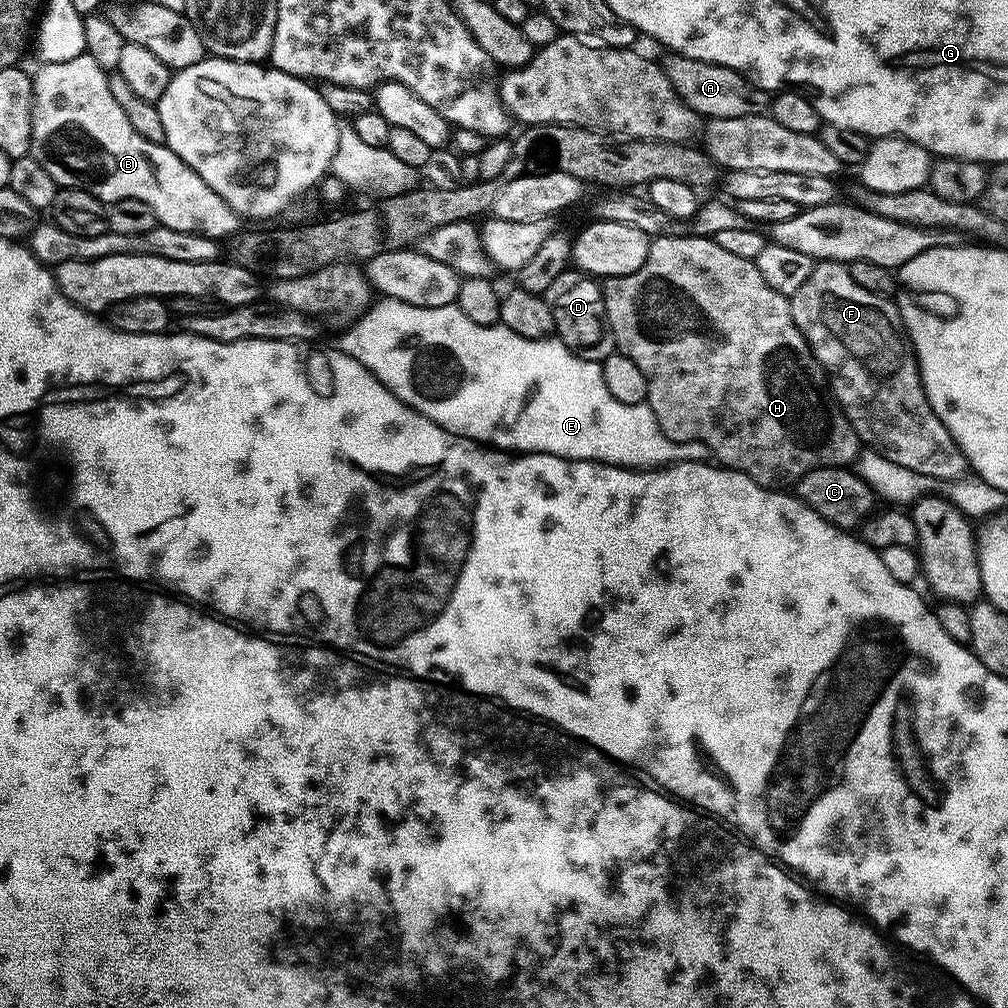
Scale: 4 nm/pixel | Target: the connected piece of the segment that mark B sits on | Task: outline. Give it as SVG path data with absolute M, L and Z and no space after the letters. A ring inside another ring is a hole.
M84 55L70 58L66 62L41 63L39 67L40 69L34 72L32 82L30 154L38 162L42 162L46 174L54 178L56 185L62 188L86 190L103 200L105 205L118 202L122 198L139 198L142 202L146 202L146 206L150 206L150 210L154 210L157 221L170 230L196 232L200 236L209 236L212 240L219 241L223 241L224 236L235 237L241 231L241 216L222 197L214 194L214 190L210 190L210 186L206 186L206 182L202 182L202 178L198 178L198 174L190 170L190 166L186 166L186 162L182 162L178 154L171 152L164 144L155 144L142 138L142 134L138 134L138 130L130 126L126 114L122 114L122 106L114 106L113 103L102 108L84 108ZM84 126L100 142L108 146L108 148L96 148L96 178L94 178L94 168L90 168L84 178Z

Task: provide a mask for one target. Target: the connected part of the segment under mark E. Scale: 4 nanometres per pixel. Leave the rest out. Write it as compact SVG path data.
M380 298L371 305L371 308L372 310L354 328L345 330L338 341L340 351L357 360L362 366L366 366L366 370L374 373L388 387L388 391L394 393L404 404L410 405L413 410L430 418L448 432L476 440L485 446L507 450L513 454L545 452L551 456L564 456L567 460L595 460L597 464L615 464L617 468L633 470L655 470L673 462L704 462L709 459L708 447L702 442L691 440L688 444L676 444L670 438L666 438L666 434L662 434L647 403L623 404L618 402L618 398L614 398L610 394L610 390L606 390L606 382L602 378L600 364L594 360L583 360L581 356L575 356L560 340L522 338L522 334L514 334L514 330L505 328L501 323L478 326L474 322L470 322L470 318L466 318L466 314L462 314L462 310L455 304L423 308L422 306L410 306L406 302Z

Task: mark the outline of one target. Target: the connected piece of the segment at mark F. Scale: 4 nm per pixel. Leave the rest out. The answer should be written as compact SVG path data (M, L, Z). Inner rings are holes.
M836 260L813 263L810 278L798 286L790 299L794 322L816 355L816 361L824 368L836 403L854 426L861 441L869 449L890 458L890 462L898 462L898 466L906 466L906 470L914 470L918 474L933 476L937 482L961 479L969 471L968 459L954 442L950 430L942 426L938 414L934 414L926 398L920 364L916 361L916 352L904 329L904 320L895 299L878 298L878 294L862 290L862 286L850 278L847 267Z

